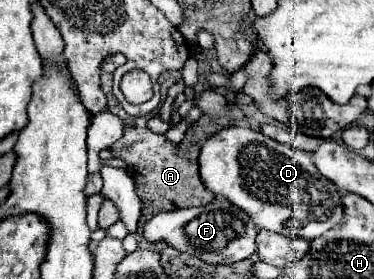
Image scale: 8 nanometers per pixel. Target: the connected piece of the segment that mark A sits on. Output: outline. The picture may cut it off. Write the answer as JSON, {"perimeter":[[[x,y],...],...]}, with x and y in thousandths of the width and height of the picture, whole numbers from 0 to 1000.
{"perimeter":[[[297,194],[286,201],[286,215],[270,222],[270,323],[286,344],[286,387],[313,409],[329,444],[334,444],[334,473],[324,487],[324,502],[313,502],[297,530],[302,566],[324,566],[340,581],[340,624],[356,638],[361,652],[361,688],[377,717],[377,781],[372,803],[382,803],[393,781],[414,774],[420,760],[441,760],[441,753],[463,753],[463,746],[511,746],[511,738],[532,738],[532,731],[559,731],[575,703],[564,688],[553,688],[553,674],[543,667],[537,638],[532,638],[532,588],[527,588],[527,559],[532,559],[532,530],[511,516],[500,538],[479,538],[473,516],[452,509],[441,487],[409,480],[393,459],[393,423],[361,423],[345,416],[324,373],[313,366],[313,351],[297,330],[297,294],[302,294],[302,258],[313,237],[329,237],[340,222],[340,208],[329,194]]]}

